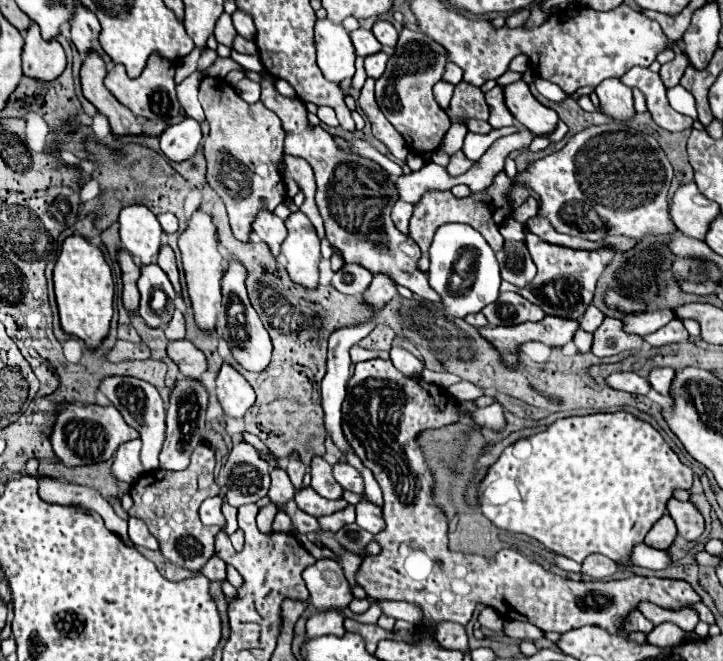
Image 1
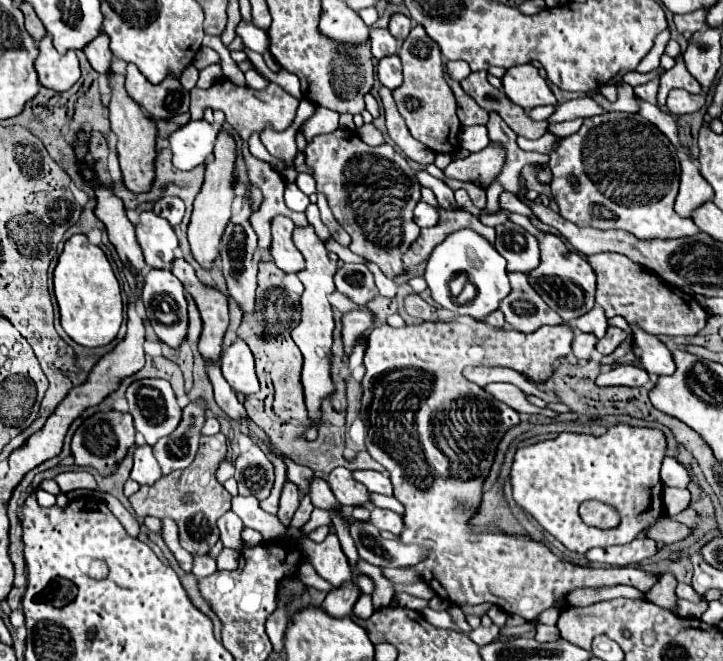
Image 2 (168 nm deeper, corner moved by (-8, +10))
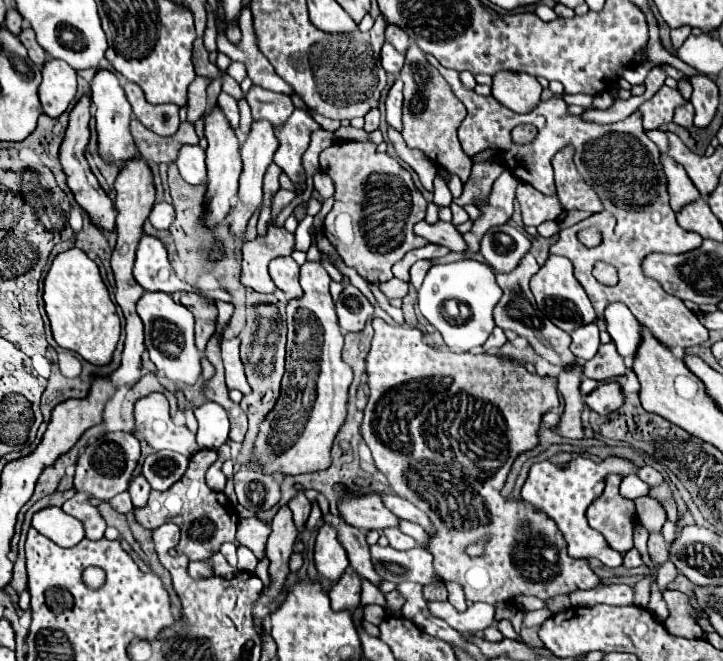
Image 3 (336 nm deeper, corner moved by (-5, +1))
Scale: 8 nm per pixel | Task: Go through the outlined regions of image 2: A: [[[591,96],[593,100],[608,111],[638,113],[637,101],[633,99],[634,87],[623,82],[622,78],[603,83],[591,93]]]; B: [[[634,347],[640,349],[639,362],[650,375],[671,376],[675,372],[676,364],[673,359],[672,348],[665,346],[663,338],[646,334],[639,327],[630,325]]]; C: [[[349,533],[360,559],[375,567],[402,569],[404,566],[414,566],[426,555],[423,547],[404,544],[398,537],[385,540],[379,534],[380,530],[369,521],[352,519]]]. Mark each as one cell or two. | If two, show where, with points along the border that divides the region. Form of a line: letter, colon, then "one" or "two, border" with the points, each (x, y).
A: two, border (616, 81), (618, 90), (615, 101), (607, 99), (596, 90)
B: one
C: one

